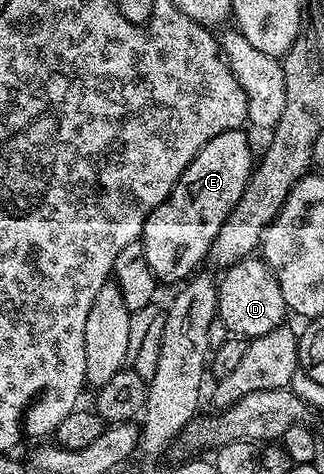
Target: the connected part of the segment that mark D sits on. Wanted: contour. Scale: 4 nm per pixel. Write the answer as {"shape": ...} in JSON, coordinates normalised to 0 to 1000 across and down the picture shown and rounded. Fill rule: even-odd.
{"shape":[[[775,538],[741,546],[707,559],[682,582],[670,586],[670,675],[688,677],[713,705],[747,715],[781,715],[827,707],[827,698],[864,690],[886,675],[889,654],[877,622],[864,622],[864,597],[852,597],[852,580],[840,580],[806,540]]]}

